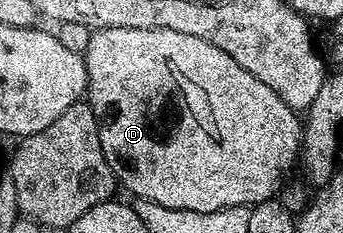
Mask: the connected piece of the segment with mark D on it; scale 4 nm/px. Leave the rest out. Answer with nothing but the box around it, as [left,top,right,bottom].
[83,27,302,213]

